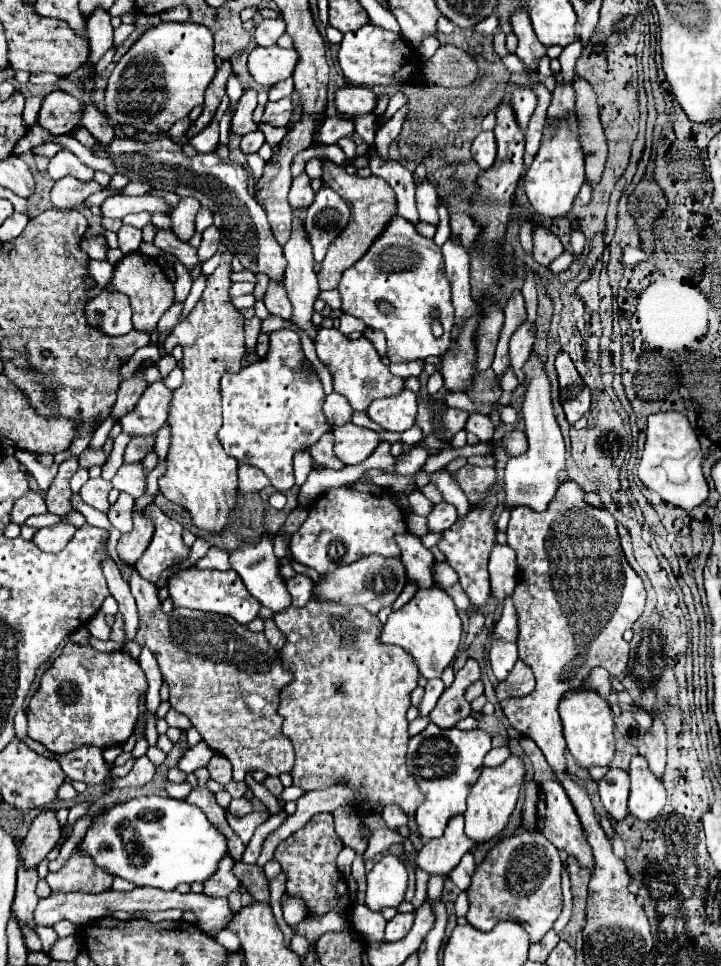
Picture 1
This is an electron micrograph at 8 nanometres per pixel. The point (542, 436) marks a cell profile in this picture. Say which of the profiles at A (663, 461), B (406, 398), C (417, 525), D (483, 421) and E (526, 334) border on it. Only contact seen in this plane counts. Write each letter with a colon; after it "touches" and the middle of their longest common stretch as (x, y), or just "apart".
A: apart
B: apart
C: apart
D: apart
E: touches (523, 367)

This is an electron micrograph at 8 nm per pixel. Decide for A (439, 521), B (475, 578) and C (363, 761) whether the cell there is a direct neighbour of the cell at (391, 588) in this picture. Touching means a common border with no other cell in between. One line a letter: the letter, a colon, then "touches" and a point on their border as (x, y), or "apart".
A: apart
B: apart
C: touches (345, 605)

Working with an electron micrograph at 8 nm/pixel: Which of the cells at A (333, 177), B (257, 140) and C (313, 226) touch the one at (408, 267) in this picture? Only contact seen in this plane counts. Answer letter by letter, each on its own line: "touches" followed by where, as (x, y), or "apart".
A: touches (367, 250)
B: apart
C: apart

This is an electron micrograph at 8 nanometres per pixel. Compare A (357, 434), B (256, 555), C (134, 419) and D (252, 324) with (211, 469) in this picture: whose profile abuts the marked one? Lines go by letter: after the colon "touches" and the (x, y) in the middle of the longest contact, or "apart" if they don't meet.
A: apart
B: apart
C: touches (169, 406)
D: touches (243, 336)

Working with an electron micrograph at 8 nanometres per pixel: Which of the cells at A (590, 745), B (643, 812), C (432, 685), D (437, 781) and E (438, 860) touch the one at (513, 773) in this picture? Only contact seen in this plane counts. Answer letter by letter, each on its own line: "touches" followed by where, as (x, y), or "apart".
A: apart
B: apart
C: apart
D: touches (470, 790)
E: touches (464, 831)

